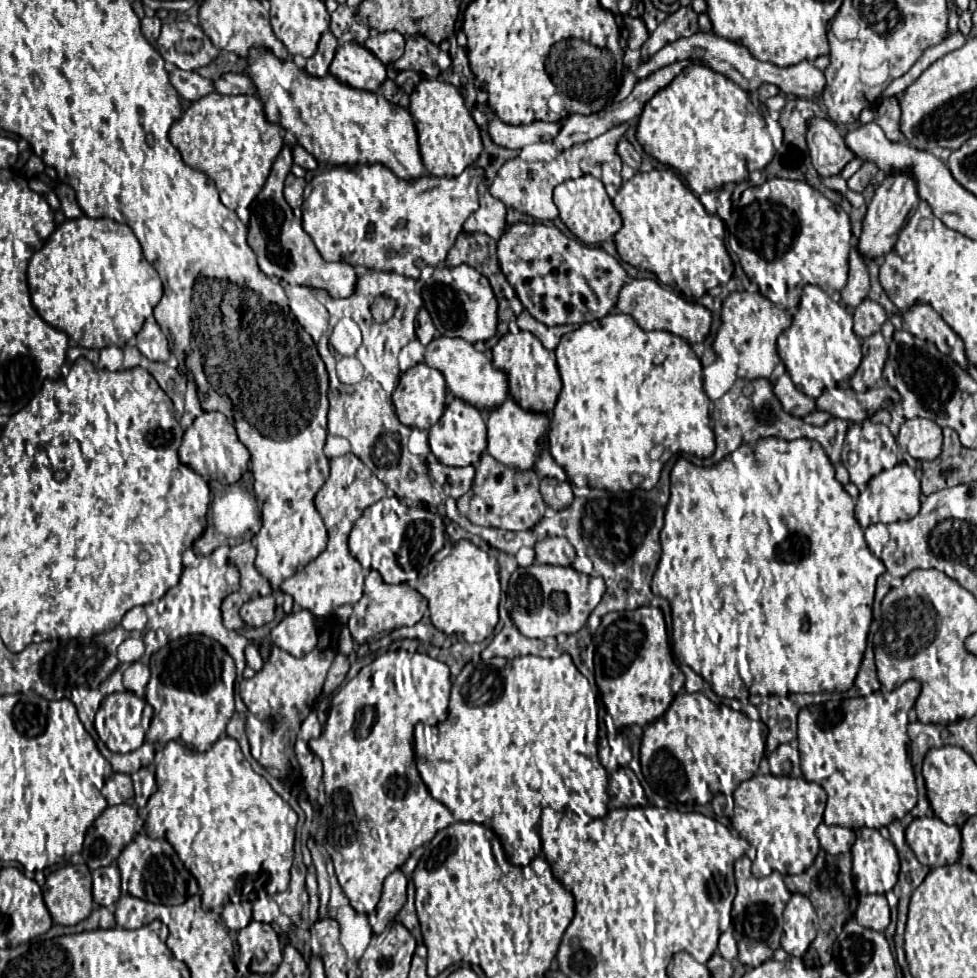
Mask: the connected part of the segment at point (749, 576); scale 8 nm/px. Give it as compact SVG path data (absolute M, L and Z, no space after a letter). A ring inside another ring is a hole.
M759 439L755 443L741 443L739 449L735 449L731 455L727 455L713 467L697 467L691 461L679 457L671 469L671 499L665 507L665 525L661 529L661 545L665 545L665 553L661 553L651 589L655 595L659 593L670 603L671 644L675 657L681 664L689 666L691 663L691 669L695 673L699 673L700 669L700 676L709 683L711 689L719 697L727 697L727 699L744 699L751 695L763 697L765 695L821 693L821 691L847 691L855 681L855 675L859 671L863 651L867 645L875 581L881 573L885 573L883 561L877 559L869 551L865 537L863 537L863 529L853 515L855 501L843 489L843 485L835 479L835 469L827 453L823 451L823 447L817 441L809 441L809 439L793 439L793 441L783 441L783 443L775 443L775 441L777 439Z

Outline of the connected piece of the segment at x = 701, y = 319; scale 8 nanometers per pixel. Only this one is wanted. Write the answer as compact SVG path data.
M655 279L627 281L623 285L623 291L619 291L619 299L617 299L615 307L621 313L631 315L639 323L639 327L645 331L653 331L653 329L669 331L673 335L679 335L687 343L701 343L707 337L709 327L711 327L711 313L703 305L685 301L677 293L673 293L667 287L663 287L661 283L657 283Z

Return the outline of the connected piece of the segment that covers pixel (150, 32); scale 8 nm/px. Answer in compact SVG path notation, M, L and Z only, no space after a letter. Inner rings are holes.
M143 17L143 19L141 19L141 31L143 31L145 39L147 39L149 43L153 43L153 41L157 41L157 37L159 37L161 21L159 21L157 17Z

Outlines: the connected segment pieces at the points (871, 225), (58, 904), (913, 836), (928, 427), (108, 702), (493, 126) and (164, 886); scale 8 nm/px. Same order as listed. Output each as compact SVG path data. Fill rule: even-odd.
M907 171L899 173L899 175L889 175L885 177L885 181L875 189L875 195L867 207L865 219L863 219L863 231L859 237L859 253L865 259L877 259L887 255L887 251L891 251L891 247L895 247L895 239L897 233L901 231L901 227L905 225L907 217L911 213L915 213L915 207L919 205L919 195L917 195L917 185L911 179L911 175Z
M67 865L46 878L42 887L45 905L59 925L77 925L93 907L91 873L87 865Z
M917 817L905 831L905 841L919 863L927 867L951 865L961 855L959 827L947 825L937 817Z
M915 417L915 419L907 419L901 425L901 431L897 435L897 441L901 445L901 439L909 439L907 441L907 453L919 461L931 461L941 453L941 443L943 443L943 435L941 435L941 427L931 421L931 419L923 419L923 417Z
M131 691L111 693L101 701L101 707L95 715L95 731L99 739L113 751L113 753L129 753L139 749L145 742L145 734L153 718L153 708L141 697Z
M493 119L489 123L487 131L497 145L503 145L507 149L521 149L535 141L551 141L559 133L559 127L563 127L563 121L555 121L555 123L535 121L529 125L515 127L515 125L507 125L499 119Z
M145 833L135 835L135 839L119 855L117 865L121 875L122 894L163 905L179 905L187 899L187 881L191 875L183 869L181 861L169 853L167 847L163 847L161 840L149 839Z

